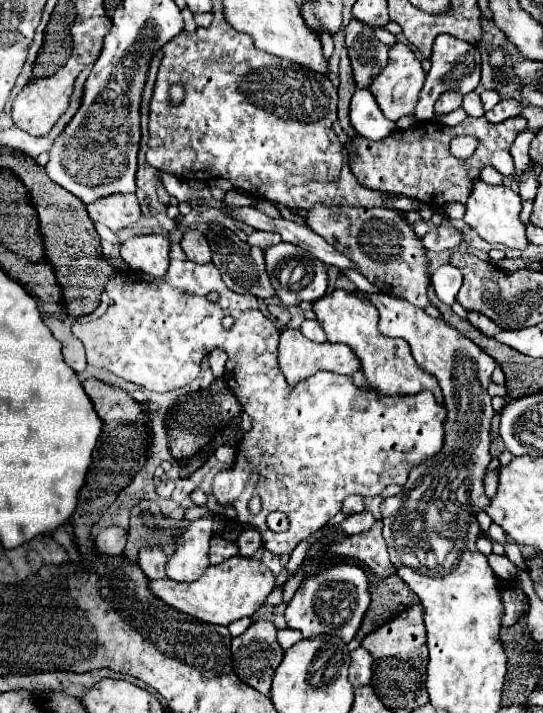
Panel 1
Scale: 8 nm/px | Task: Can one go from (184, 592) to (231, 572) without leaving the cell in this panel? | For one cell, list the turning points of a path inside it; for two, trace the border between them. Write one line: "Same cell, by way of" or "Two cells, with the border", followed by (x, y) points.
Same cell, by way of (209, 603)

